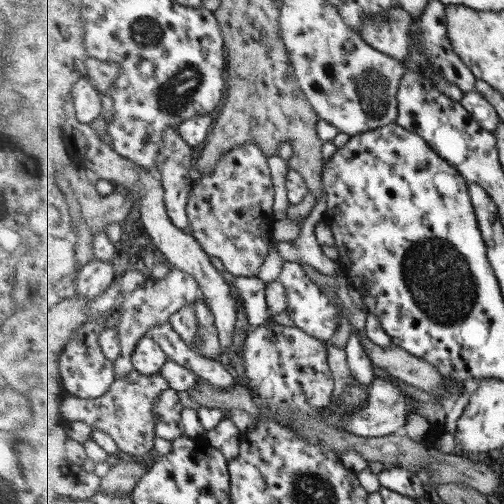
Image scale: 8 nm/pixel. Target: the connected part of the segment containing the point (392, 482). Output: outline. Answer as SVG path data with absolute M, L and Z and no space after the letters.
M393 467L382 470L379 474L382 487L399 492L411 499L425 496L427 484L417 474L401 467Z

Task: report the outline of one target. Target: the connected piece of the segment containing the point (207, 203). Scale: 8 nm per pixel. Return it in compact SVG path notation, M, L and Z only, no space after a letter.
M249 142L229 150L217 163L213 172L202 176L195 183L192 195L188 200L188 217L191 220L191 234L200 241L201 246L210 256L217 256L226 266L227 275L255 277L268 258L273 244L272 232L277 218L274 215L275 186L269 168L269 156L260 144Z

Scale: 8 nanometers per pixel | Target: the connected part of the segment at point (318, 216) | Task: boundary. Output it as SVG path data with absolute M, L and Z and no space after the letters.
M324 192L304 222L300 235L294 241L279 241L276 248L283 260L301 264L306 262L323 274L337 276L337 272L341 269L340 263L324 253L322 244L315 234L316 224L323 220L326 210L327 195Z

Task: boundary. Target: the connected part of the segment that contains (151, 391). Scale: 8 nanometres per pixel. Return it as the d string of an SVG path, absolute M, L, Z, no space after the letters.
M133 370L127 376L118 377L111 390L100 398L81 399L68 394L61 403L61 416L67 422L82 421L97 430L106 431L123 453L141 462L141 458L149 458L151 450L154 450L157 424L154 410L165 391L168 391L168 386L161 376L143 375Z

